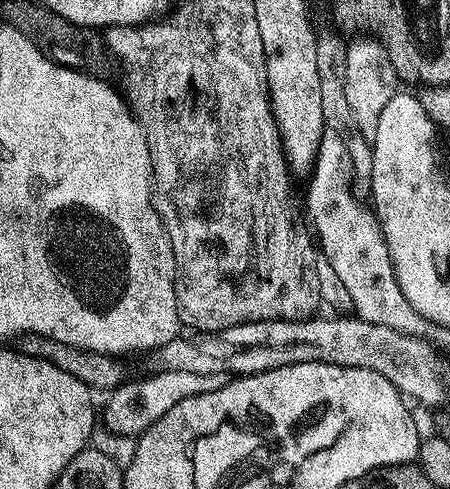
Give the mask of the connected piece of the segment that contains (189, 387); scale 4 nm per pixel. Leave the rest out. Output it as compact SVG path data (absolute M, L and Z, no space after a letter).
M155 371L152 377L143 377L140 381L128 379L123 382L117 389L110 390L107 406L102 406L101 417L107 420L106 428L113 433L121 436L138 438L161 415L166 415L168 411L173 411L177 403L182 403L184 399L193 399L193 395L205 395L209 391L217 391L222 385L227 384L228 374L221 375L197 375L193 371Z

